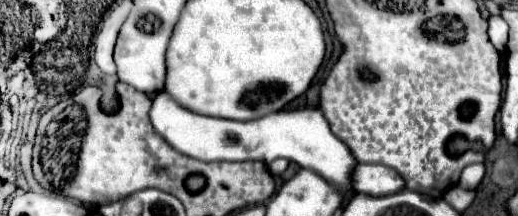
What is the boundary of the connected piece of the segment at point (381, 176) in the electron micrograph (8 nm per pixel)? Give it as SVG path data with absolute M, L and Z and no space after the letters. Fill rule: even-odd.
M358 165L352 175L352 187L368 195L392 195L406 187L404 179L390 167Z

